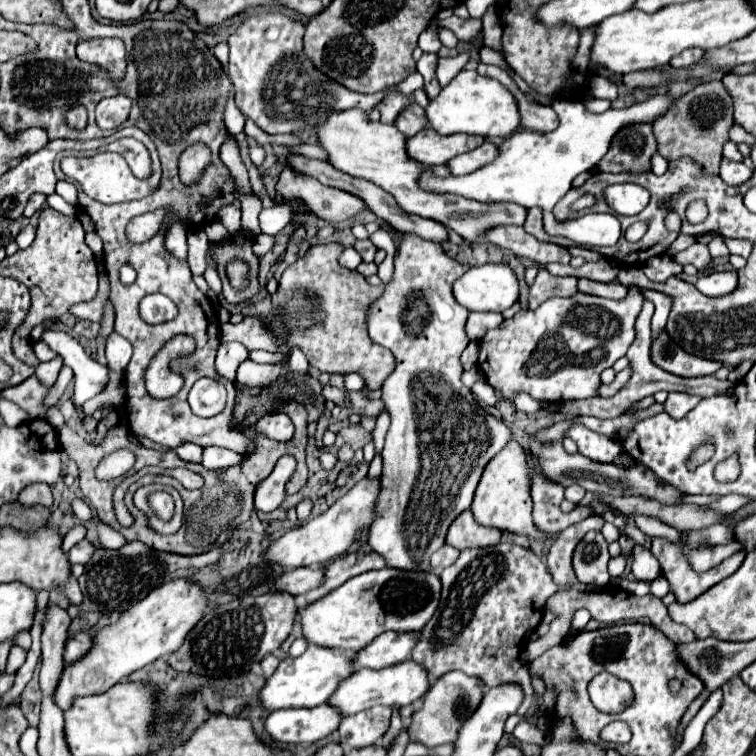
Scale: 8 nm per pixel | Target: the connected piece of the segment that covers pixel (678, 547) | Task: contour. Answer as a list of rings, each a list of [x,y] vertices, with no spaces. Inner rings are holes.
[[[683,530],[683,532],[679,532],[679,538],[681,538],[679,542],[671,542],[671,540],[667,540],[667,538],[653,538],[653,540],[651,540],[651,554],[659,560],[661,570],[663,570],[663,576],[667,578],[667,582],[669,582],[669,586],[671,586],[671,592],[675,592],[677,602],[691,602],[691,600],[699,598],[699,594],[705,594],[711,586],[715,586],[715,584],[721,582],[723,578],[731,576],[731,574],[741,566],[741,562],[743,562],[743,558],[745,558],[745,554],[733,554],[733,556],[725,558],[721,564],[713,566],[711,570],[707,570],[707,572],[697,572],[697,570],[691,568],[691,564],[687,562],[685,554],[683,554],[683,548],[691,548],[687,536],[689,536],[689,530]]]

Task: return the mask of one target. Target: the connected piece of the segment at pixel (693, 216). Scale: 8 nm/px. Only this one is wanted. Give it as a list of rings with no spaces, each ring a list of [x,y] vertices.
[[[691,202],[691,204],[689,204],[689,208],[687,208],[687,220],[689,220],[691,224],[703,222],[705,216],[707,216],[707,206],[705,206],[705,202]]]

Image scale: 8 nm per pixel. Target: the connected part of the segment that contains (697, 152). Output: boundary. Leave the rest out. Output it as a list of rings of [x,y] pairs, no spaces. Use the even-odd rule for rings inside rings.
[[[709,82],[683,94],[673,108],[655,122],[653,132],[657,140],[657,150],[663,158],[673,160],[681,156],[691,156],[709,174],[719,172],[719,160],[723,144],[729,140],[729,128],[733,124],[733,100],[723,82]]]

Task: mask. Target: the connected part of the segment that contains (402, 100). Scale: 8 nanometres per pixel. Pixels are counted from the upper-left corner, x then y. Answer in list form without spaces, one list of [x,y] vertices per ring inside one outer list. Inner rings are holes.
[[[391,92],[387,94],[379,104],[377,104],[377,110],[381,112],[381,122],[383,124],[393,124],[395,118],[403,112],[403,108],[407,108],[411,104],[411,98],[409,96],[403,96],[403,94],[397,94],[397,92]]]

